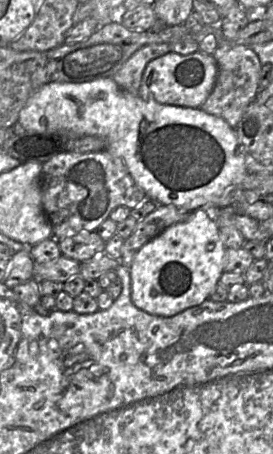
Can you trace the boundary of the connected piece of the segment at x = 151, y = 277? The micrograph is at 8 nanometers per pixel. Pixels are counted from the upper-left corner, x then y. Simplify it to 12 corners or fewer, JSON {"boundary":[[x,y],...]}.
{"boundary":[[210,209],[146,243],[131,301],[173,317],[208,300],[226,247]]}

